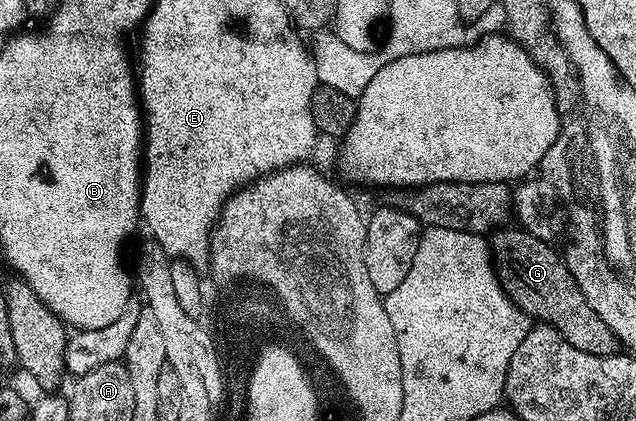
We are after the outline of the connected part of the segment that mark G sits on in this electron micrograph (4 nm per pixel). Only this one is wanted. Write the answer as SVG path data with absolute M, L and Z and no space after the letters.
M502 227L492 234L491 245L499 262L499 276L506 293L530 318L553 328L563 335L571 347L584 353L612 357L618 352L619 342L607 323L591 309L591 303L583 299L583 291L575 283L571 271L565 266L565 258L553 250L548 240L533 236L524 228Z

